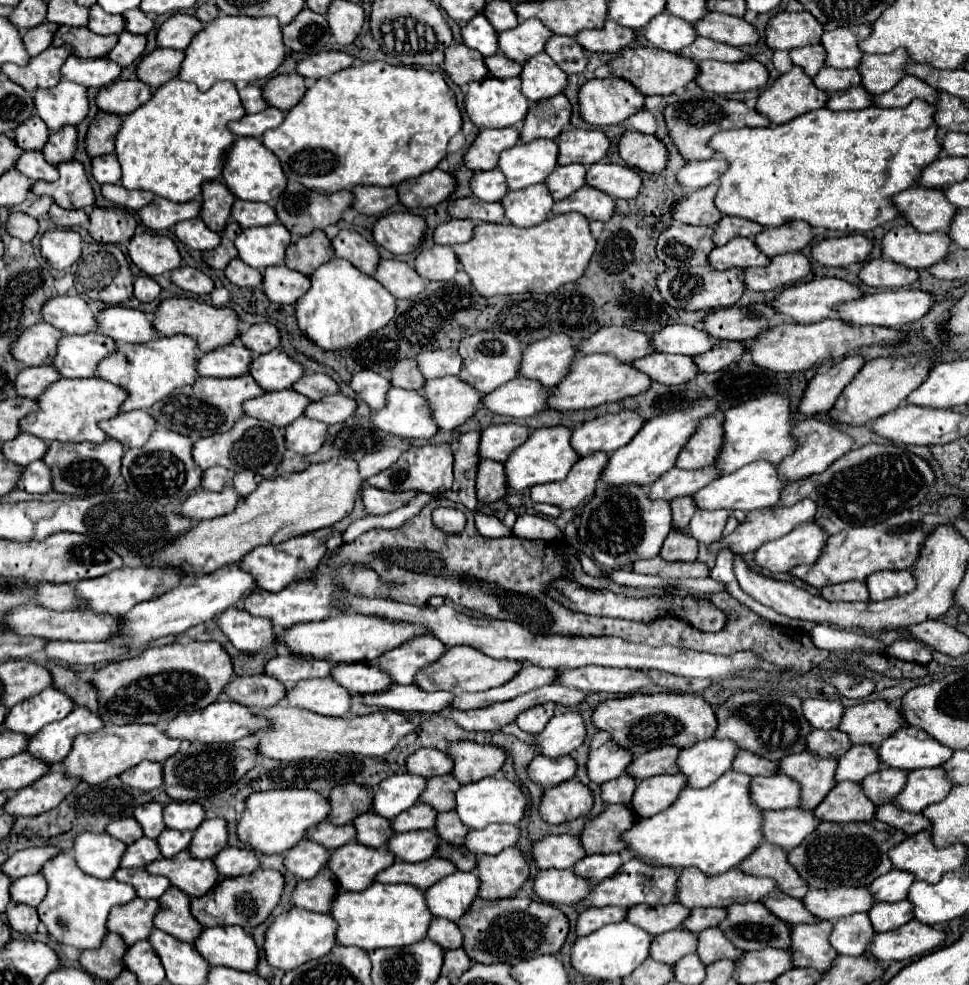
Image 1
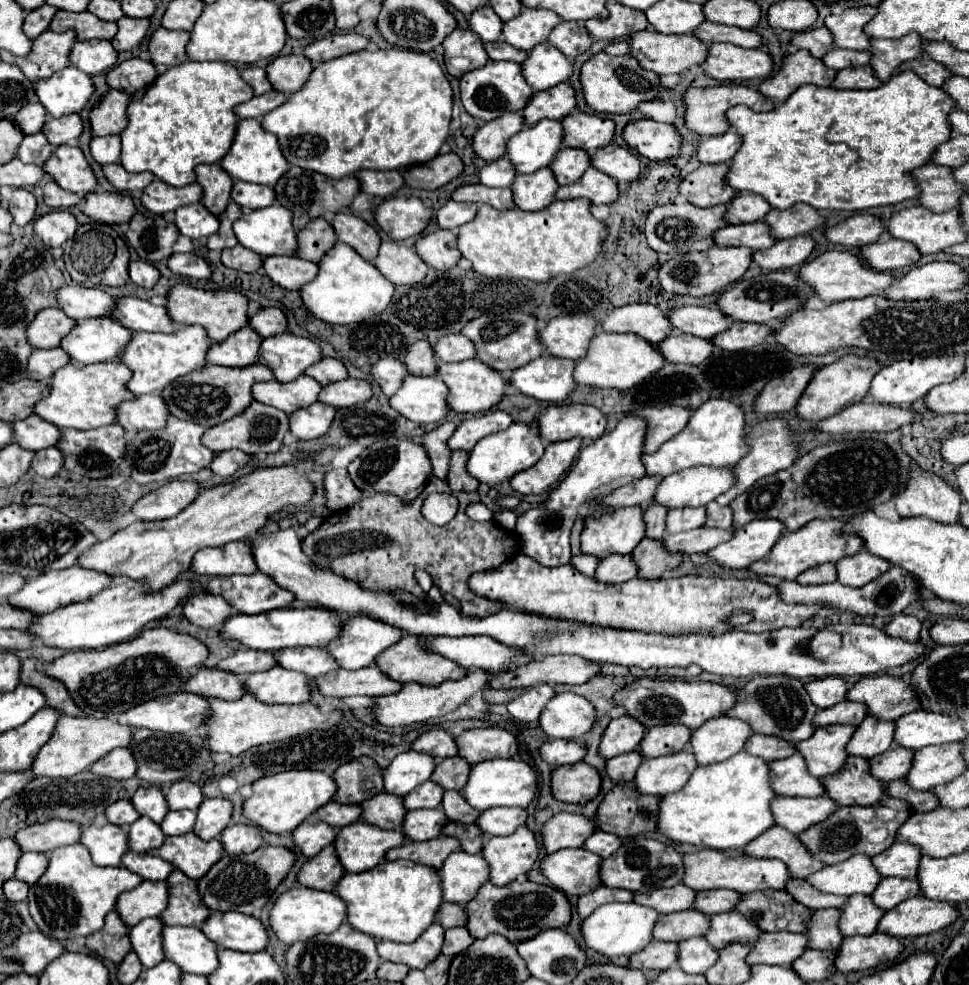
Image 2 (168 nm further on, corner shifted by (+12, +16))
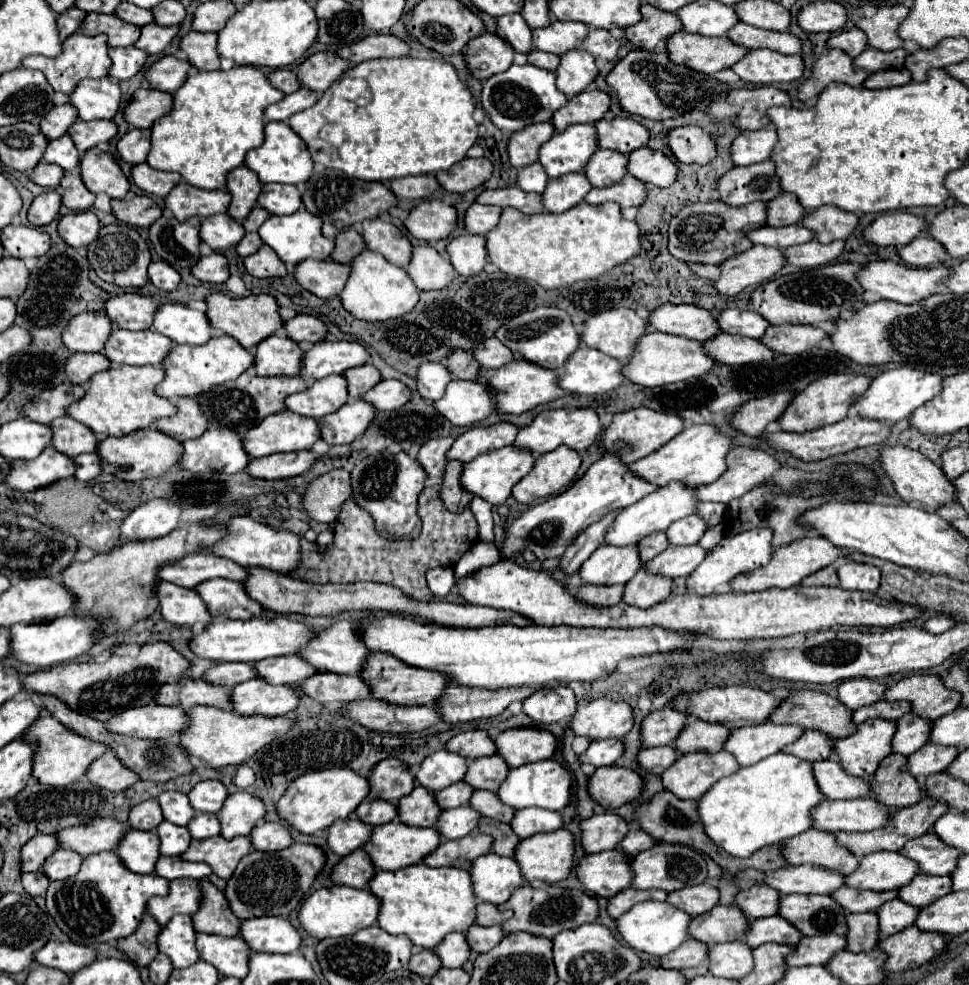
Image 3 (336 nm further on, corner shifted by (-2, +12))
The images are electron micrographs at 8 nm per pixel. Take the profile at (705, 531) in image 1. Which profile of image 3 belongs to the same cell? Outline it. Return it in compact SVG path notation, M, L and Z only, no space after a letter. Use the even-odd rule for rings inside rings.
M685 516L671 524L667 528L667 540L673 546L687 546L687 544L697 544L699 538L705 534L707 526L699 516Z

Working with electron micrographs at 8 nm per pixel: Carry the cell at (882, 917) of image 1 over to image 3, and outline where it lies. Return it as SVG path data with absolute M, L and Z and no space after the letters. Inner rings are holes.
M917 874L907 886L899 890L899 898L907 900L907 904L925 908L949 892L951 892L951 876Z

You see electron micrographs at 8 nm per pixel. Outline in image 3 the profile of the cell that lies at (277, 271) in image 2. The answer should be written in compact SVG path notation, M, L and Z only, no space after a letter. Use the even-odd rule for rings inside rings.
M305 260L303 264L297 264L295 278L305 290L319 298L335 298L345 288L349 272L349 264L339 264L335 260Z

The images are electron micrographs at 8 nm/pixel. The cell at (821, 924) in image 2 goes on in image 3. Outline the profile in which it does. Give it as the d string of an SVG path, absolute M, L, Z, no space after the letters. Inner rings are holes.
M875 912L847 916L847 950L871 952L879 944L879 916Z

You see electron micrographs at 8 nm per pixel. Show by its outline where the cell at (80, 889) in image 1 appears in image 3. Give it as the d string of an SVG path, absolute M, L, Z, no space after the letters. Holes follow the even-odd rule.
M99 852L99 854L91 854L83 860L81 870L75 878L71 878L67 882L51 882L49 884L49 888L47 888L47 910L53 916L53 920L57 922L57 926L65 934L69 934L69 938L73 942L99 944L99 942L111 942L111 940L119 940L119 938L133 934L137 930L143 914L145 914L149 898L167 896L167 892L169 892L169 880L165 880L157 874L143 876L143 874L129 872L115 852Z

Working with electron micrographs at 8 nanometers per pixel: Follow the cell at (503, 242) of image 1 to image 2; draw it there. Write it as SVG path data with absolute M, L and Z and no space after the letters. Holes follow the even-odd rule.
M555 200L539 212L523 212L519 208L499 212L493 206L483 204L479 206L477 216L457 230L457 246L459 252L473 262L473 270L477 274L483 274L487 278L527 278L533 282L547 282L553 276L569 274L591 264L601 252L601 242L605 236L607 228L603 222L591 216L589 200Z

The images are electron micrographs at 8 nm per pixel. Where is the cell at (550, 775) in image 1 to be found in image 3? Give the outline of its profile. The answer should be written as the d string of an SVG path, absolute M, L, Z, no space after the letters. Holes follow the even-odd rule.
M595 740L591 742L591 746L587 748L587 752L583 756L579 756L581 762L589 762L595 766L611 766L615 764L615 760L625 752L625 746L621 740Z

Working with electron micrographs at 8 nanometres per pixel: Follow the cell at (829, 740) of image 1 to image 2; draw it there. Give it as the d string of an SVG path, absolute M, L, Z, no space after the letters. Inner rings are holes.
M839 702L831 708L819 710L813 718L815 726L831 726L831 724L849 724L857 726L865 718L867 708L857 702Z

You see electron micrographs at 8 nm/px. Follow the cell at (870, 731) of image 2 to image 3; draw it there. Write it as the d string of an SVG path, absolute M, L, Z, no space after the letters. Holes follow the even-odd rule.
M907 714L897 720L897 732L893 736L893 752L911 756L921 746L929 742L933 720L921 718L917 714Z

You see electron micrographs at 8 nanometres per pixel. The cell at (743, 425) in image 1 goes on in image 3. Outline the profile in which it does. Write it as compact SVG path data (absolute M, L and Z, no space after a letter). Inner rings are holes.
M689 426L683 432L679 432L671 442L667 442L657 452L651 452L649 456L635 460L627 464L629 472L635 476L663 488L669 482L681 482L687 488L695 488L699 484L709 484L711 480L719 478L725 468L725 456L731 450L729 438L717 432L713 426Z

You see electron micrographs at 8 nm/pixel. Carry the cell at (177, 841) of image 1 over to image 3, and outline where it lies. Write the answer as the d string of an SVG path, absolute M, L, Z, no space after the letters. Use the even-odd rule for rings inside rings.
M197 814L187 828L193 838L213 838L221 834L221 826L215 814Z

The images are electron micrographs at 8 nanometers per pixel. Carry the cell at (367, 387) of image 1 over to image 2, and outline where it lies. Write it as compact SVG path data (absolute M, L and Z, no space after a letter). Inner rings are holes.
M377 360L371 364L369 374L385 396L391 396L401 386L403 376L407 376L401 360Z

